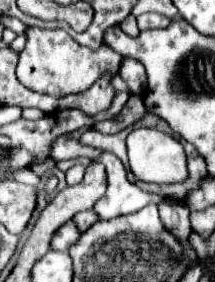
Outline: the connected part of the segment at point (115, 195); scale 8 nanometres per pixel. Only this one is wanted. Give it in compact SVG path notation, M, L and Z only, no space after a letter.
M102 153L94 161L104 165L108 181L106 197L102 197L94 205L94 211L98 213L98 219L114 219L114 217L138 211L148 203L160 203L162 201L162 197L156 197L152 193L144 193L134 183L130 183L126 179L124 165L120 163L118 157L114 157L110 153Z

